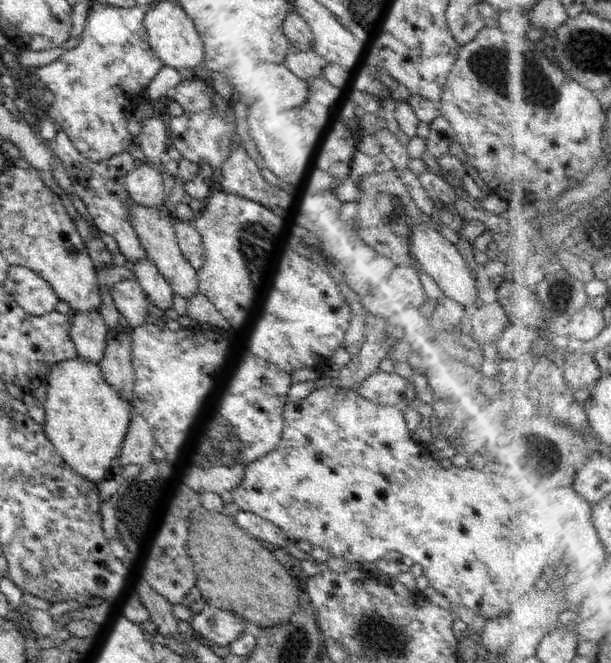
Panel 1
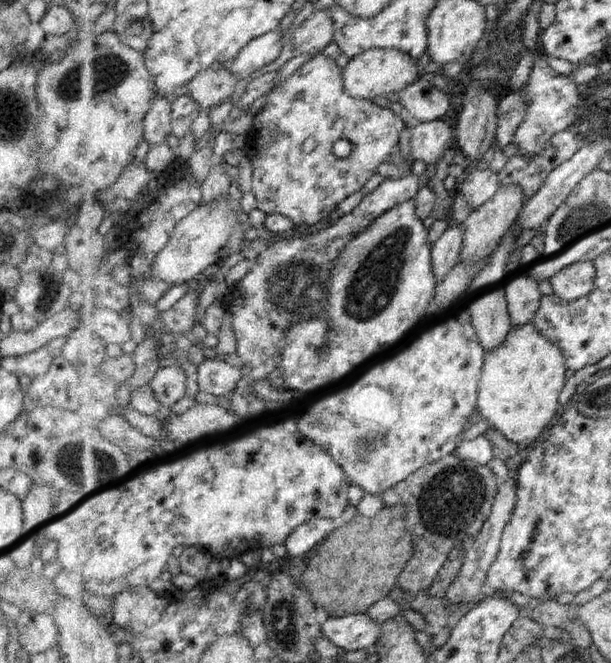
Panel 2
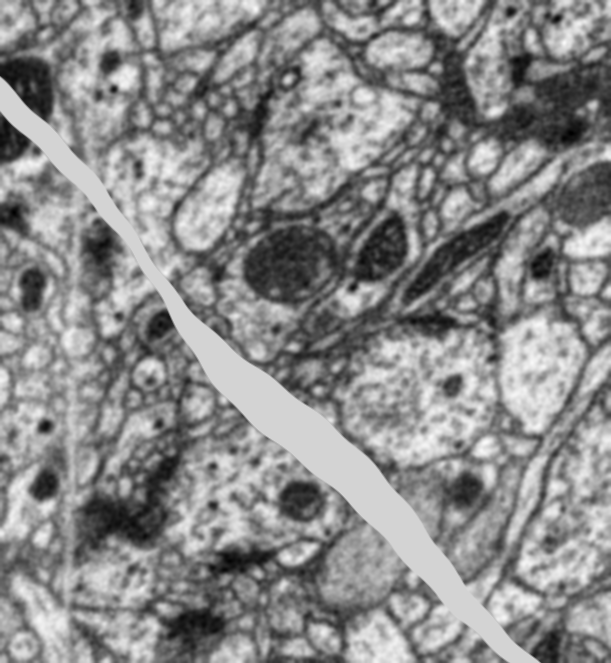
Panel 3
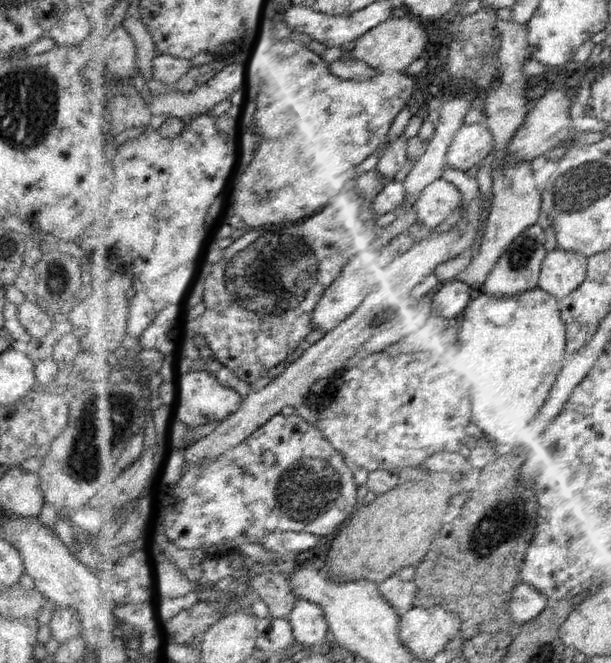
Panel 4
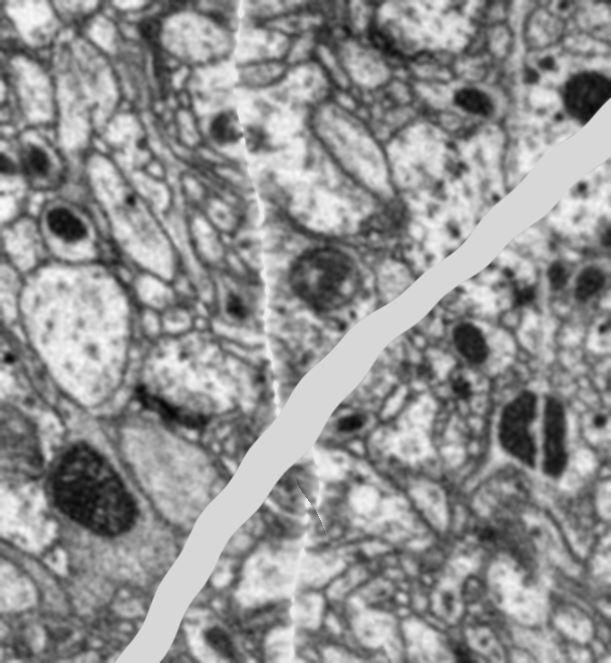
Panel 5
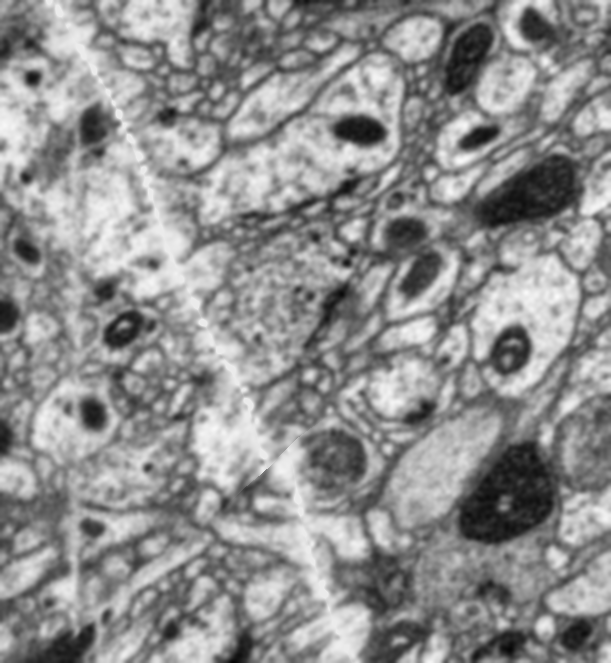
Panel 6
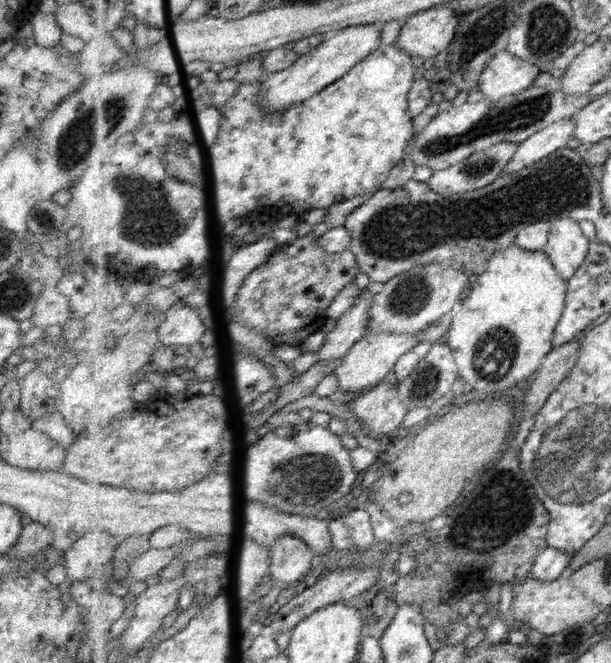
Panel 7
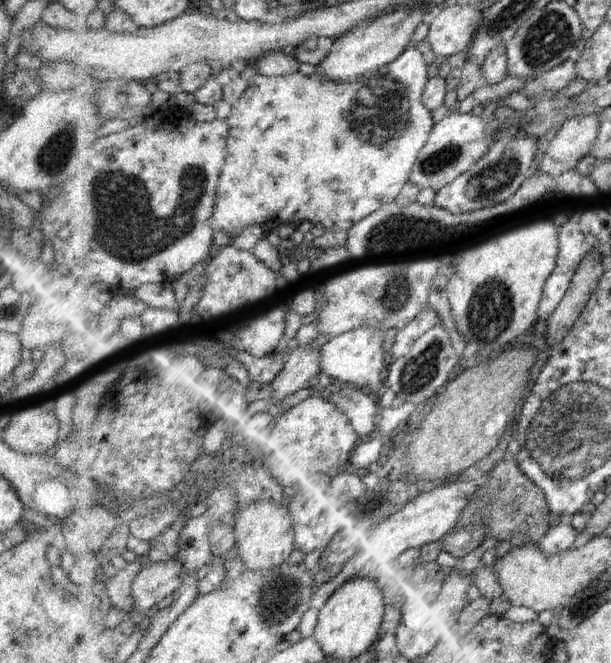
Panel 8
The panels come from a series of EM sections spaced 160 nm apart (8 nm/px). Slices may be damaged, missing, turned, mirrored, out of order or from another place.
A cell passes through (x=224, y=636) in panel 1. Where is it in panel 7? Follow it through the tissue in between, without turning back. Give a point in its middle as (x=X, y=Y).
(x=292, y=558)

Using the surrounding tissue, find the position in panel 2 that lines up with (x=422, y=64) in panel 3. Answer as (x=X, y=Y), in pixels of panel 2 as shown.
(x=419, y=79)

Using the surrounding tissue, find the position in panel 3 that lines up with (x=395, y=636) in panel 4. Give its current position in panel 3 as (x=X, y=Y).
(x=393, y=642)

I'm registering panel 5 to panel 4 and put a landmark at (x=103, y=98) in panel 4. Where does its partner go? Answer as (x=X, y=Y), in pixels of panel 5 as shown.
(x=514, y=96)

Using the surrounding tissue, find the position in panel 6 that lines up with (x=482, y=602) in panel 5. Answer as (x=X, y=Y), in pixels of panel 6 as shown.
(x=158, y=575)

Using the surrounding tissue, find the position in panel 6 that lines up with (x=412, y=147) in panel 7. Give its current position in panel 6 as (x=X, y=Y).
(x=410, y=147)

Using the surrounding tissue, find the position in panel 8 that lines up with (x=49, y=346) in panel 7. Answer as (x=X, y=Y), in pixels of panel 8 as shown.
(x=52, y=372)

